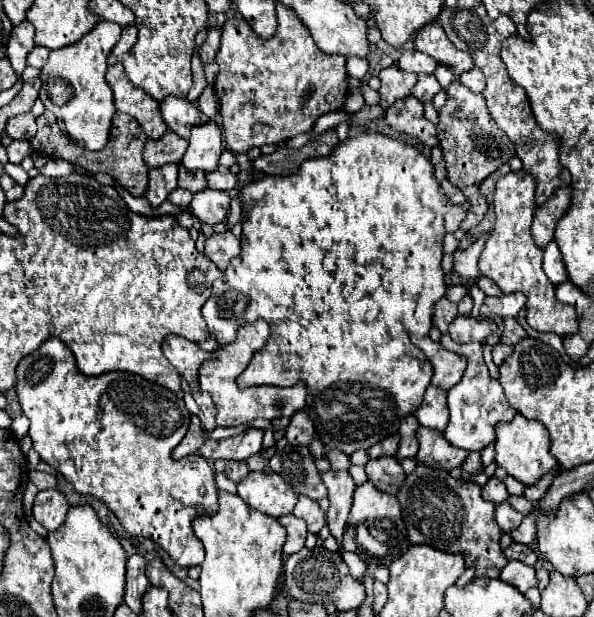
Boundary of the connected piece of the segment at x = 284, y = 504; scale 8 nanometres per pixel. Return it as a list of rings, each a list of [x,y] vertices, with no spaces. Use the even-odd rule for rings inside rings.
[[[251,471],[247,479],[237,483],[237,493],[245,503],[271,517],[291,513],[297,503],[297,493],[277,473]]]

